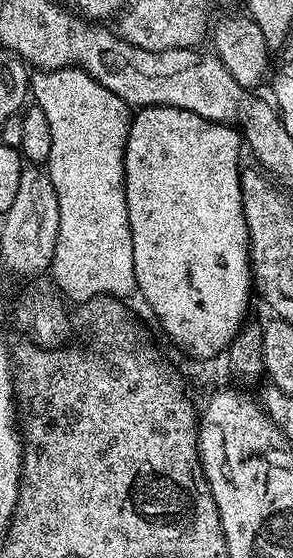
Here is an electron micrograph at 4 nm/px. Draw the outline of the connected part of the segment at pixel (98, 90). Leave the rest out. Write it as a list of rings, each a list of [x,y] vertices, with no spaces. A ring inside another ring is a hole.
[[[66,66],[63,70],[44,70],[35,73],[30,79],[29,93],[32,95],[33,101],[44,112],[44,116],[48,116],[48,125],[52,128],[52,152],[48,163],[48,173],[55,185],[56,196],[59,197],[60,206],[60,224],[59,238],[56,240],[55,254],[51,258],[48,269],[49,275],[53,275],[53,283],[57,289],[71,303],[85,304],[91,298],[100,298],[109,296],[119,300],[129,299],[130,293],[138,290],[136,284],[136,268],[132,260],[132,232],[130,231],[130,221],[128,220],[128,204],[126,203],[126,173],[124,172],[124,162],[126,161],[126,141],[128,140],[128,132],[130,131],[130,119],[132,117],[131,107],[127,106],[124,100],[120,100],[120,96],[116,96],[116,92],[110,92],[108,88],[101,86],[91,74],[86,73],[81,68]]]

